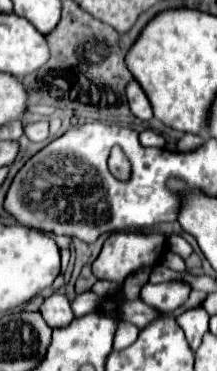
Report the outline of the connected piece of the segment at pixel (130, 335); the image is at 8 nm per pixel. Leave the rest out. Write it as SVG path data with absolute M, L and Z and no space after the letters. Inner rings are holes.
M120 321L116 337L114 337L114 349L124 349L128 347L134 339L138 337L138 329L126 321Z

